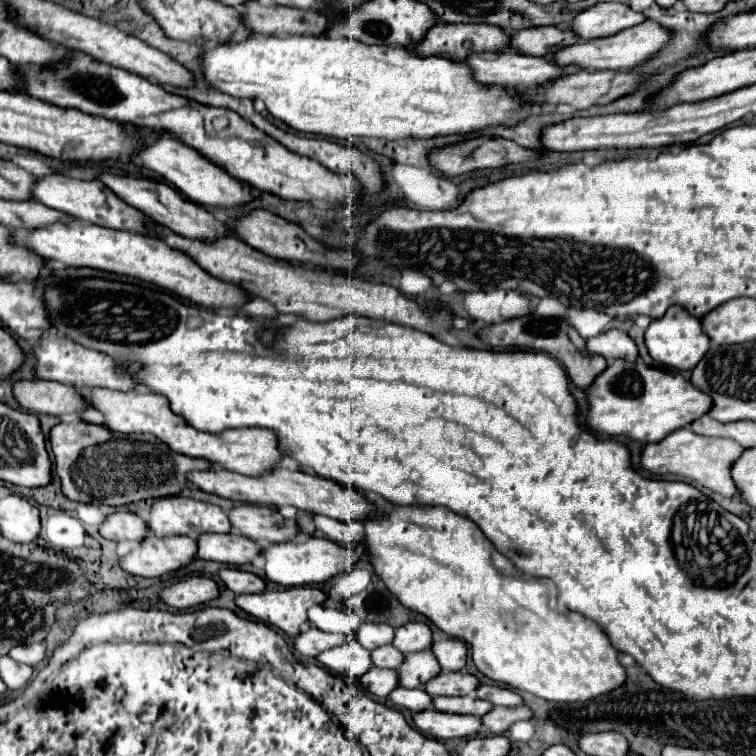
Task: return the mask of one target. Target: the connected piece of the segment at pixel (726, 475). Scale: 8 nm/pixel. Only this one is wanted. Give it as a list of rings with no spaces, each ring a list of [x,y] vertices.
[[[680,428],[656,444],[644,444],[642,456],[640,456],[640,466],[646,472],[652,472],[656,476],[672,474],[672,476],[692,480],[692,482],[696,482],[704,488],[710,488],[712,492],[718,492],[722,496],[736,496],[738,492],[736,492],[736,486],[732,484],[732,478],[730,478],[730,466],[740,456],[742,450],[744,448],[732,440],[698,436],[688,428]]]

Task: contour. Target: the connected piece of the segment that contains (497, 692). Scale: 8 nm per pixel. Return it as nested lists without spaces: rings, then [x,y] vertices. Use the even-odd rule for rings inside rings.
[[[480,684],[474,694],[482,700],[488,700],[488,702],[500,704],[500,706],[518,706],[518,704],[522,704],[522,698],[514,690],[502,688],[502,686],[496,686],[496,684]]]

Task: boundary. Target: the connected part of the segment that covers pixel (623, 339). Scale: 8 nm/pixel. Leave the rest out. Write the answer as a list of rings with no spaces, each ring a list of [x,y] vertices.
[[[608,330],[608,332],[602,332],[594,338],[588,338],[586,350],[590,354],[604,356],[606,360],[612,360],[612,358],[636,360],[638,358],[638,350],[634,346],[634,340],[622,330]]]

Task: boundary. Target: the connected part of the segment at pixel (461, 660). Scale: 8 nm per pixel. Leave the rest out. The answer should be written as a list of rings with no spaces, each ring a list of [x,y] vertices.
[[[452,638],[440,640],[440,642],[434,642],[430,650],[444,672],[462,670],[466,664],[466,644],[460,640],[452,640]]]

